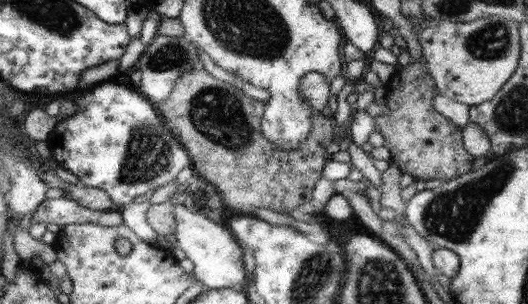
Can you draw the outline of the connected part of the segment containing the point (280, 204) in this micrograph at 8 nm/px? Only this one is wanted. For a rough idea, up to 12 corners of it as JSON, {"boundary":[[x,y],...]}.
{"boundary":[[211,72],[156,103],[196,175],[239,213],[311,203],[333,139],[312,111],[295,150],[265,102]]}

